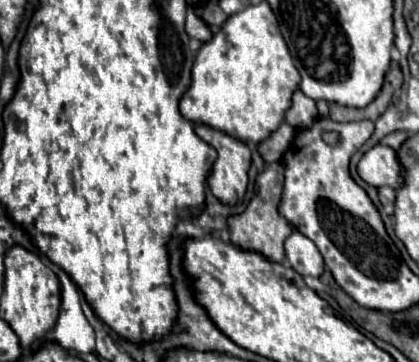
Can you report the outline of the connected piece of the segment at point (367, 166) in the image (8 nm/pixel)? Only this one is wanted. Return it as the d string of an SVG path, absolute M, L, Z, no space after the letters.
M375 145L371 151L367 151L359 165L359 175L375 187L389 185L393 189L403 185L403 169L397 159L397 151L387 145Z

